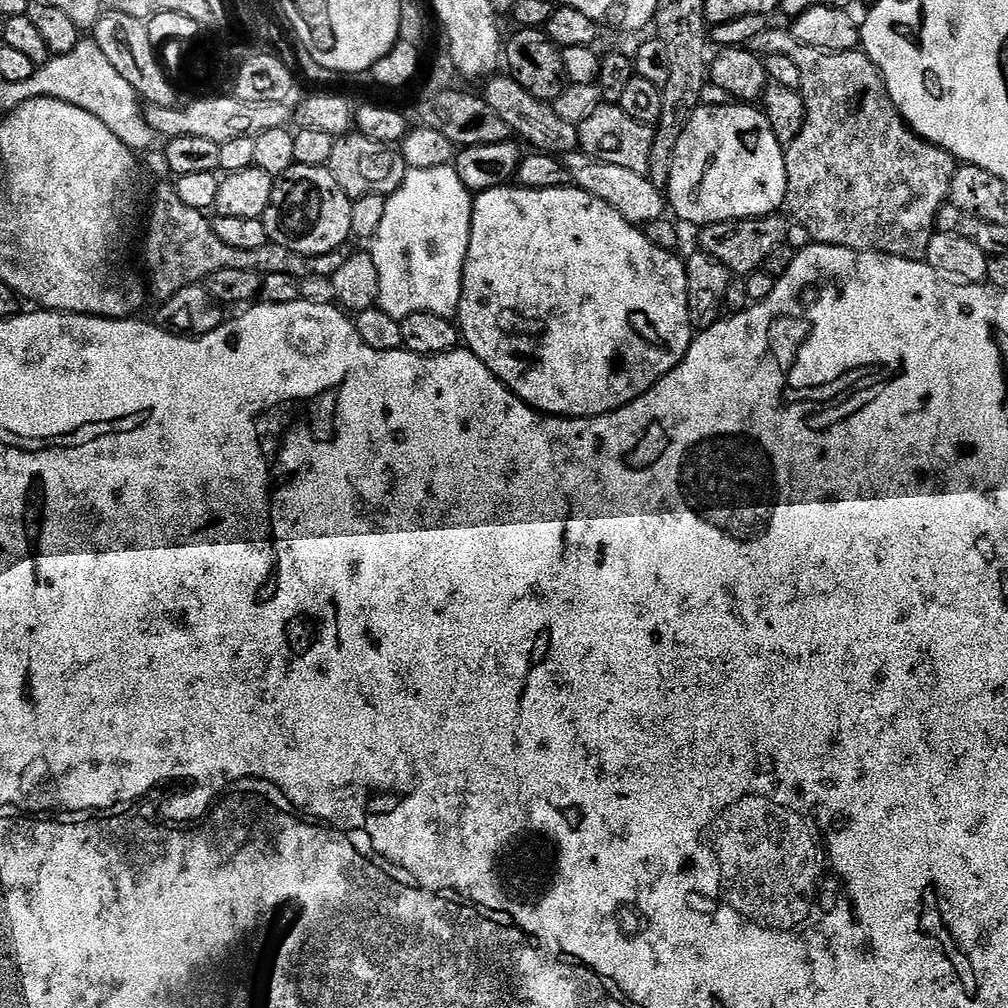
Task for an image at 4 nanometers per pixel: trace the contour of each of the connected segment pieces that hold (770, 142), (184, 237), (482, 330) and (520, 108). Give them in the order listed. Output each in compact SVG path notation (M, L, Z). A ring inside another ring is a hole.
M751 103L696 108L674 146L666 189L671 215L703 226L779 213L786 198L785 151L763 111Z
M175 183L160 184L156 188L156 197L152 200L152 213L148 216L148 233L144 236L144 268L146 273L146 288L149 293L157 296L157 301L163 302L174 298L178 290L186 290L186 286L200 284L207 276L217 270L250 270L260 274L290 274L301 282L307 281L307 276L325 276L331 278L344 262L354 253L353 246L341 243L334 250L321 256L304 256L294 250L286 250L286 246L278 246L269 242L266 246L258 246L258 250L234 250L234 246L226 246L218 234L214 234L211 219L205 213L186 206L182 198L178 198Z
M505 186L481 192L472 202L470 246L464 263L458 313L458 327L463 343L467 351L473 352L519 400L525 400L537 412L565 418L587 418L617 412L622 406L646 394L646 390L653 388L666 373L678 367L694 339L688 313L685 261L676 256L675 251L659 248L637 225L626 222L626 218L622 218L614 206L575 186L546 190Z
M507 74L490 75L484 85L486 85L482 89L484 100L490 104L491 109L502 118L502 121L506 122L506 126L509 127L512 134L520 135L521 138L519 137L519 139L525 145L527 145L526 143L529 144L527 146L529 149L561 158L569 156L571 152L579 149L579 127L566 122L566 118L562 118L553 110L549 101L539 100L530 94L526 94L526 90L522 90L522 86L518 86L518 82L514 82L512 77Z

